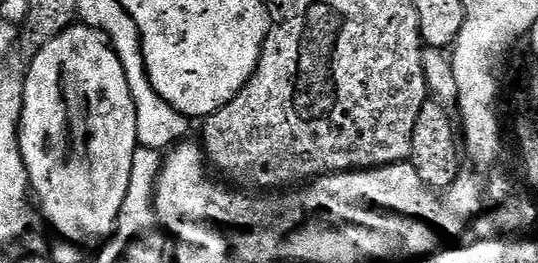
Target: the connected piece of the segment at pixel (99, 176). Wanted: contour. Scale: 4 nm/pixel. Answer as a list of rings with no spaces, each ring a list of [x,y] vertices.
[[[75,22],[65,28],[56,38],[49,40],[39,52],[33,53],[30,69],[25,69],[22,82],[22,117],[18,123],[18,145],[24,158],[24,166],[28,170],[30,191],[36,201],[37,211],[50,223],[50,228],[62,240],[71,240],[74,244],[82,244],[85,240],[108,238],[114,232],[114,227],[120,214],[120,206],[124,202],[124,194],[128,194],[128,178],[132,178],[132,154],[140,147],[137,138],[136,106],[128,88],[124,67],[120,58],[110,47],[109,40],[95,28],[87,28],[81,22]]]

